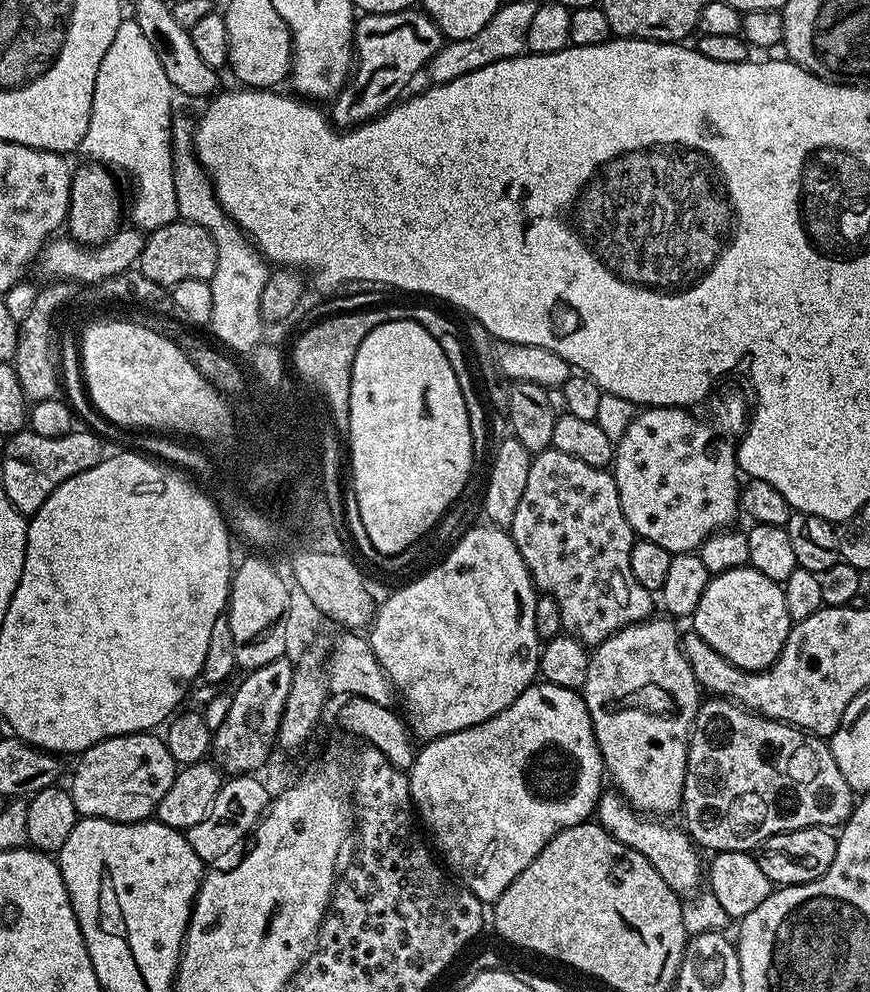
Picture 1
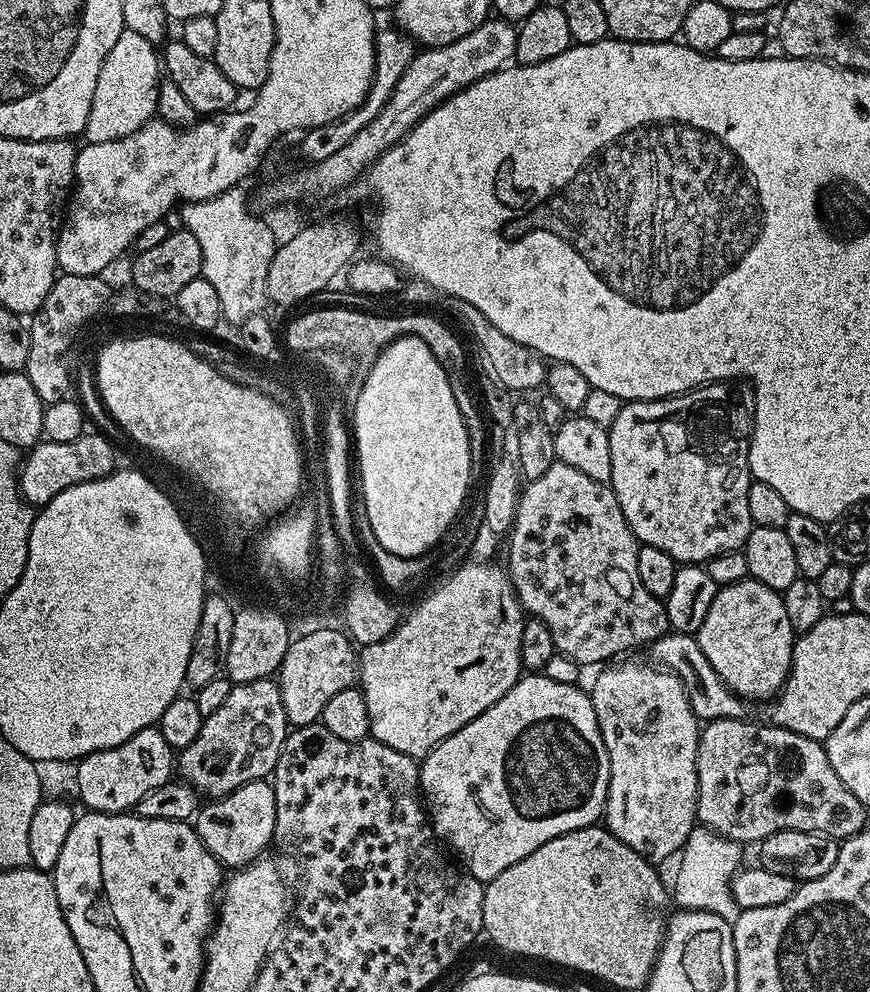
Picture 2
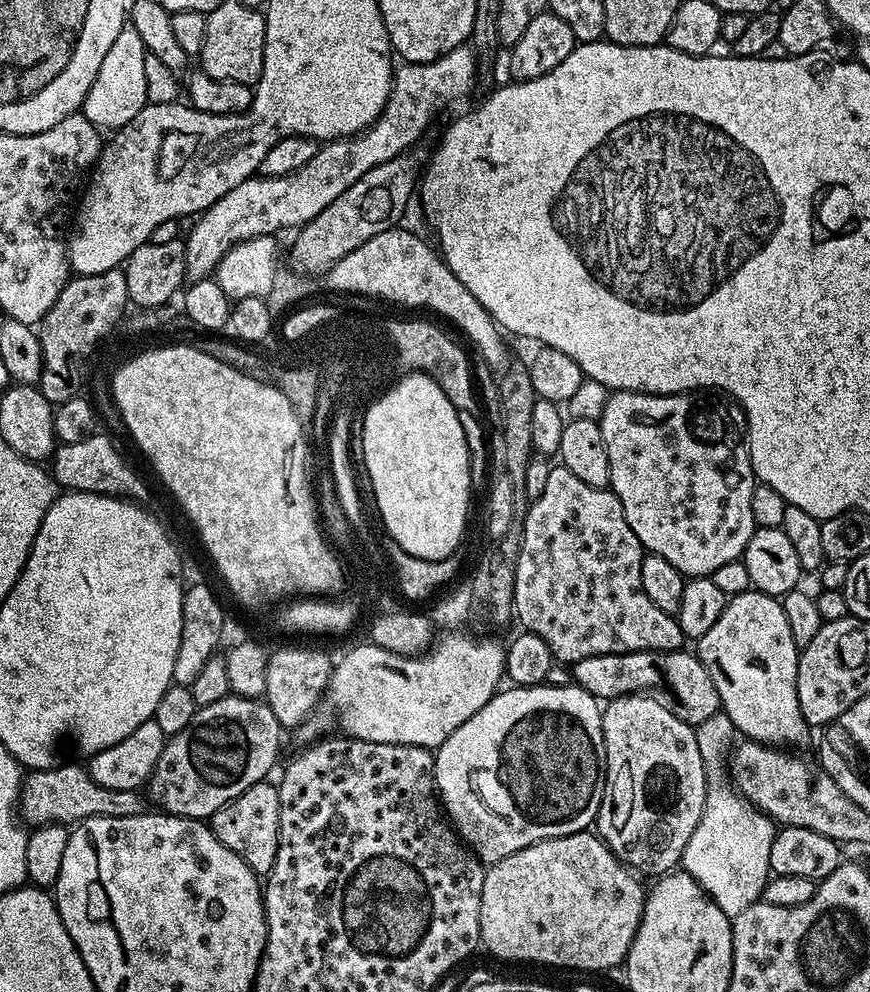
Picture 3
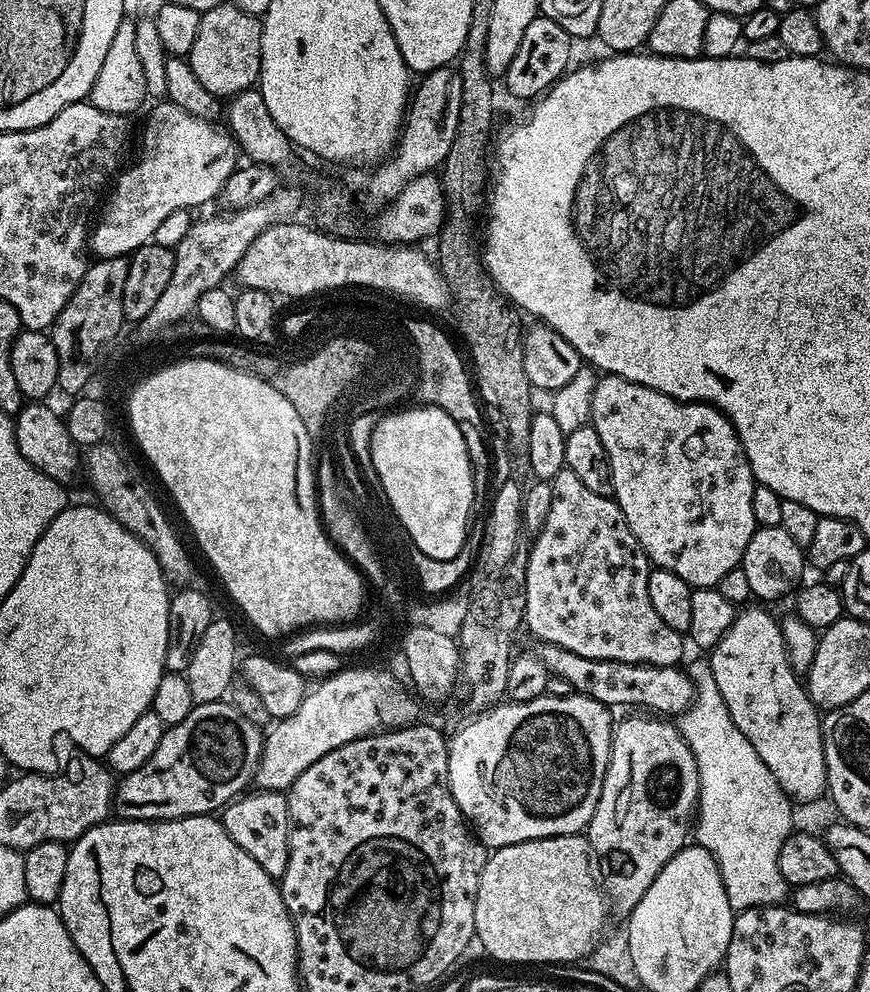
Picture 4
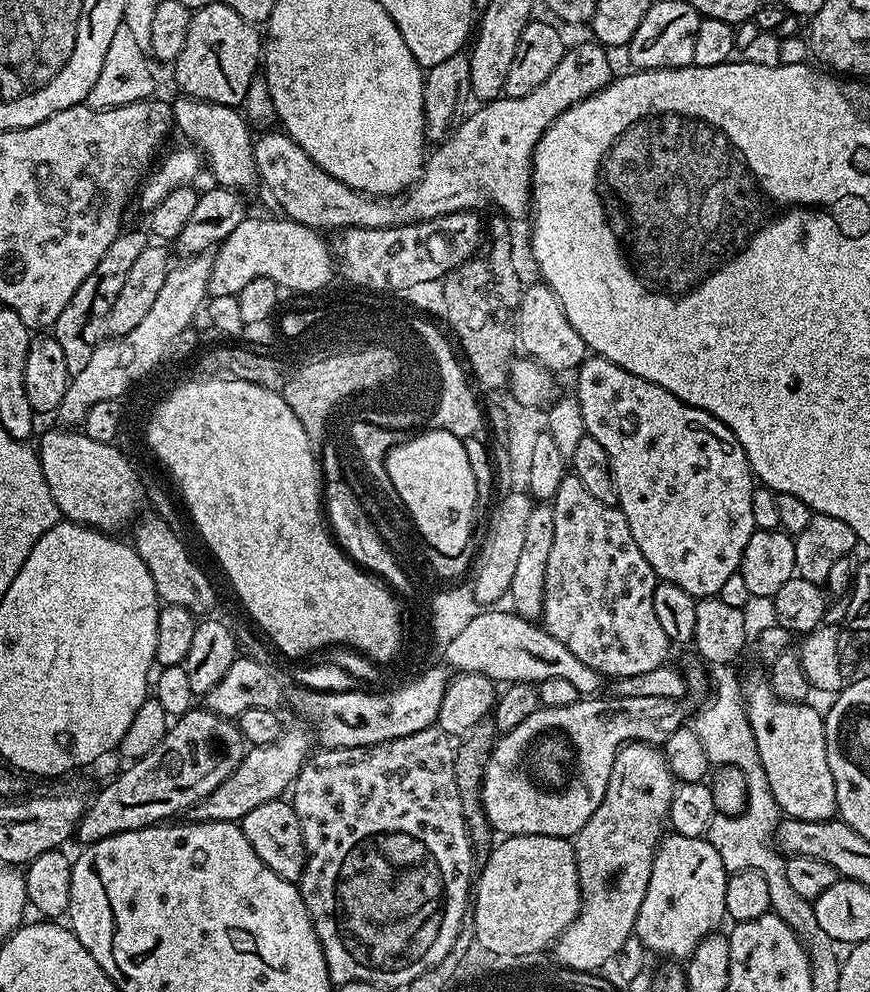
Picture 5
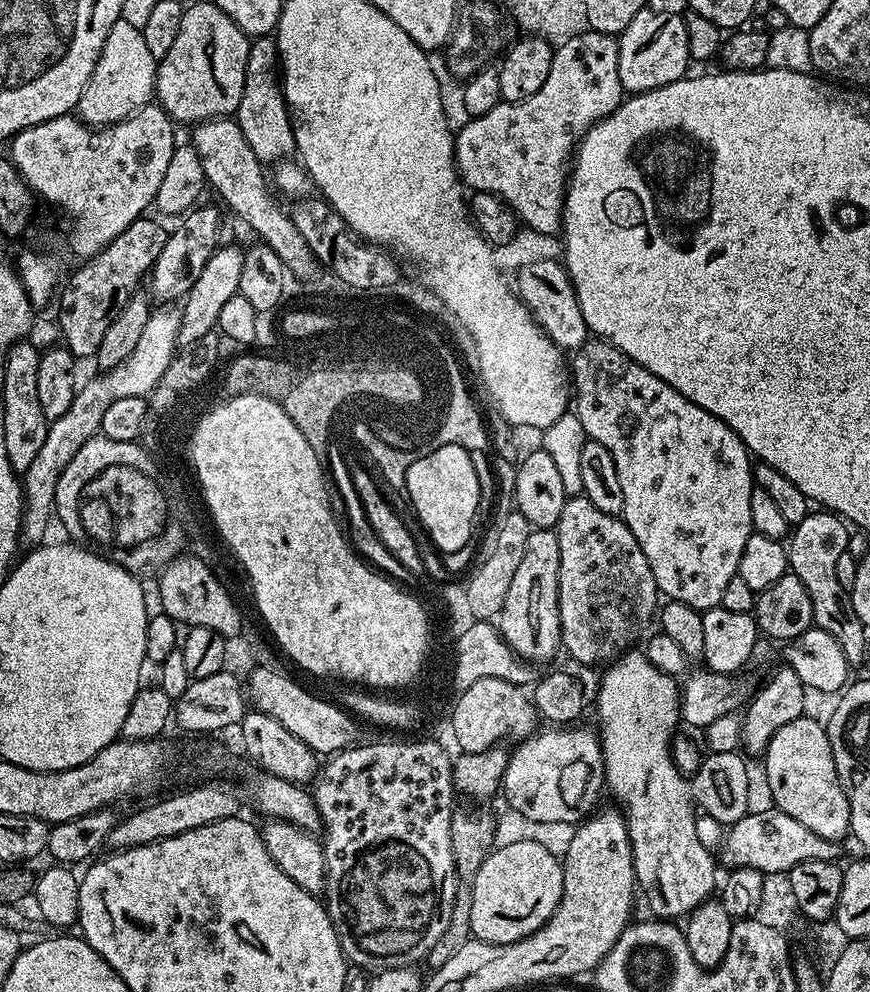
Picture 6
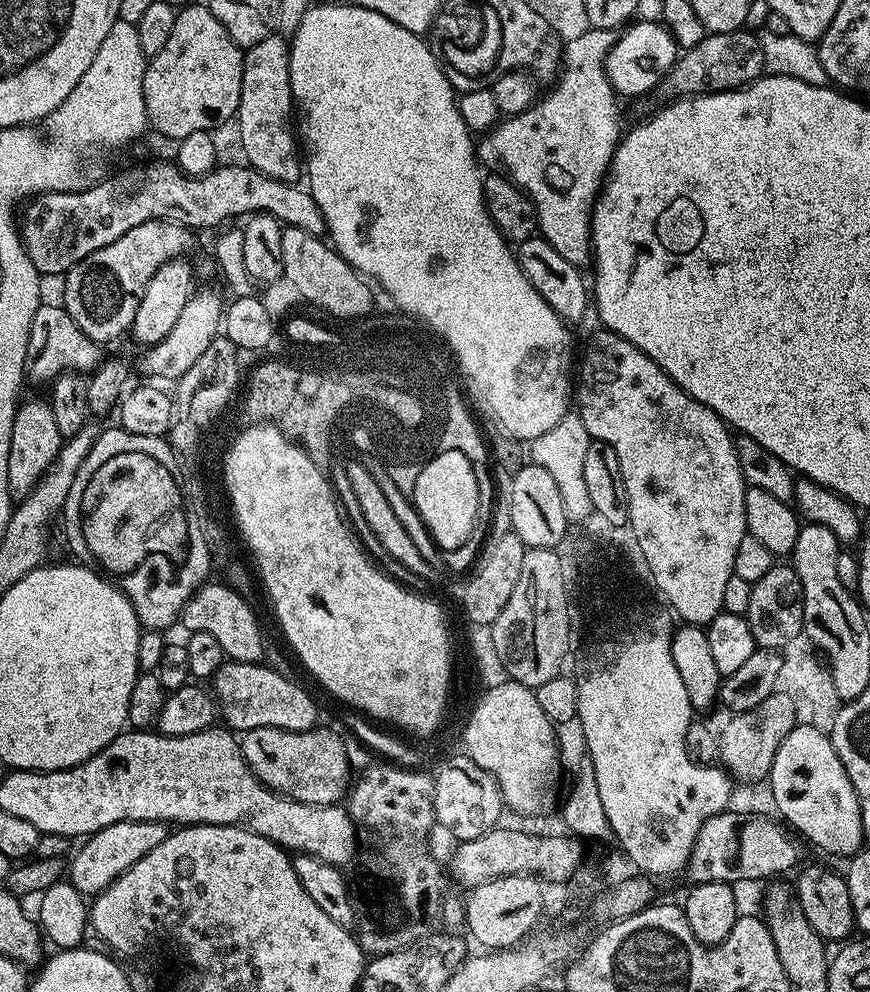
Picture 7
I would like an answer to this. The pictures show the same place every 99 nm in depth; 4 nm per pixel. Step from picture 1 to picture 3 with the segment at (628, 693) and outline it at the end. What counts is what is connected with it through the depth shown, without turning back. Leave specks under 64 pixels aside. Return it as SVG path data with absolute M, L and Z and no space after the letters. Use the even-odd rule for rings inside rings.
M637 694L619 696L603 705L602 734L608 778L594 821L595 831L623 864L645 877L659 878L683 861L684 847L690 842L690 834L694 834L694 826L698 826L698 818L702 818L706 802L708 775L698 750L695 727L675 716L663 699Z

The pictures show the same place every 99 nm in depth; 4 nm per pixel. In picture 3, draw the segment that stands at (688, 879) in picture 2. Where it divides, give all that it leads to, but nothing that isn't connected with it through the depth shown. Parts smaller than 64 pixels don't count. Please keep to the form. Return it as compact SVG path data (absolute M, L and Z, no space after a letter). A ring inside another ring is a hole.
M723 710L706 718L701 724L695 725L698 738L698 750L702 753L702 762L708 775L708 793L702 810L702 818L698 818L698 826L694 826L694 834L690 834L690 842L684 847L683 871L688 872L702 886L718 907L729 918L735 918L746 910L750 902L755 901L763 893L770 877L773 875L770 866L770 848L776 837L777 825L766 813L761 812L756 805L751 804L745 796L736 791L726 765L730 760L730 753L734 747L734 739L737 735L734 722L730 722L728 715Z

